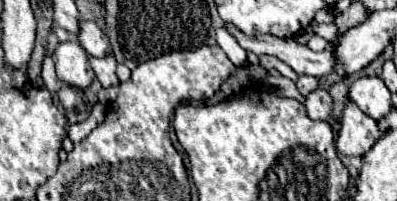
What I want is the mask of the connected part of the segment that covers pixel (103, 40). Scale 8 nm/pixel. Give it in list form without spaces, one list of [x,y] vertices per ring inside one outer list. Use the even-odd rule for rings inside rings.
[[[80,22],[80,32],[78,32],[78,42],[82,48],[96,58],[104,58],[112,54],[112,46],[108,42],[108,36],[94,24],[94,22]]]

